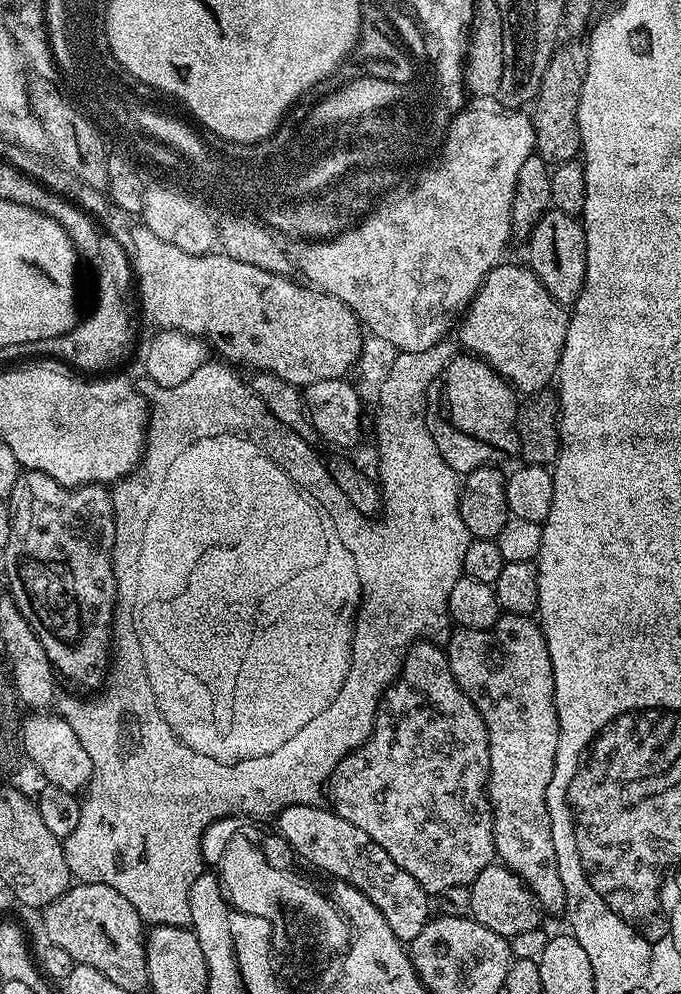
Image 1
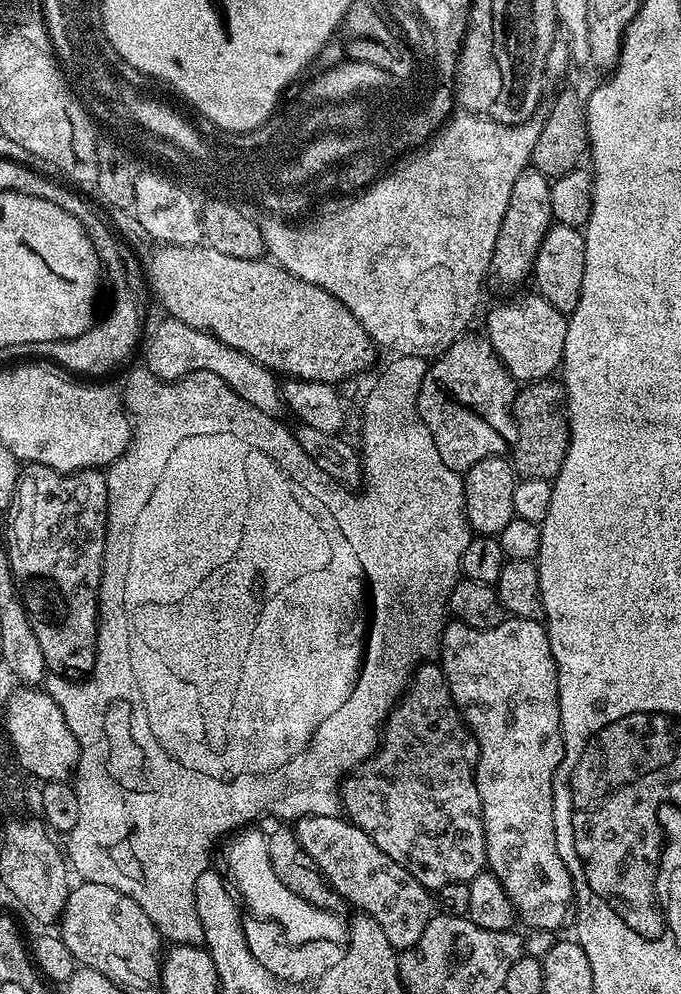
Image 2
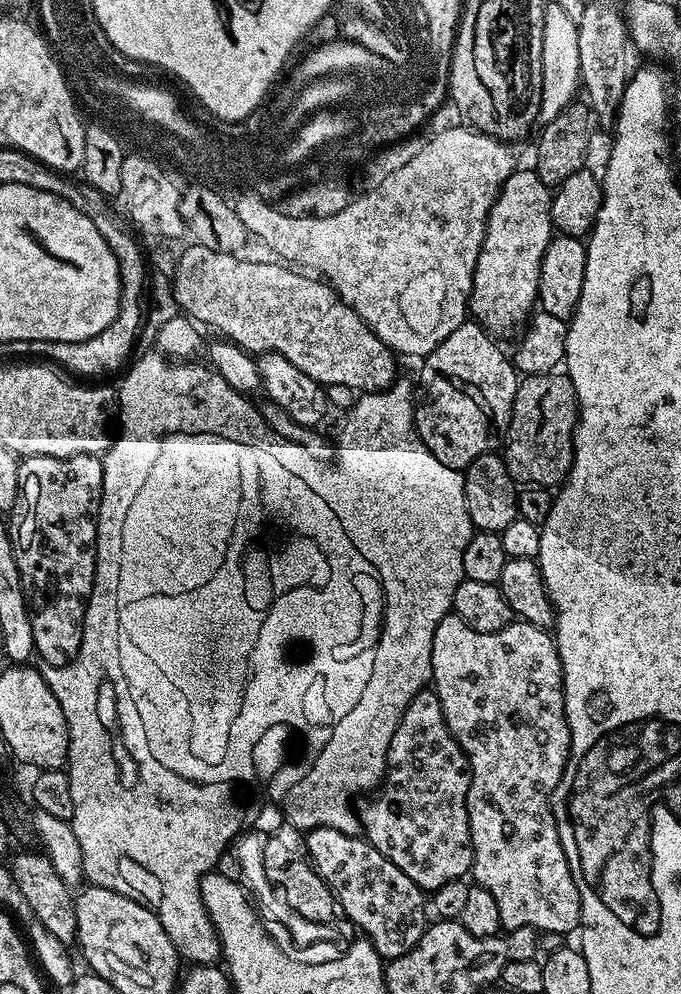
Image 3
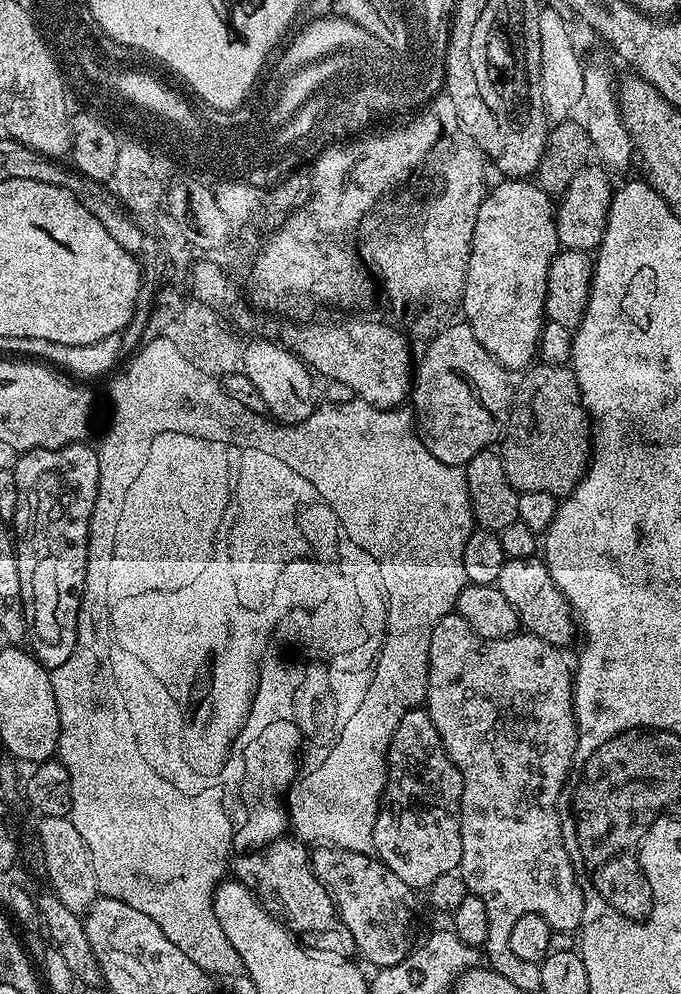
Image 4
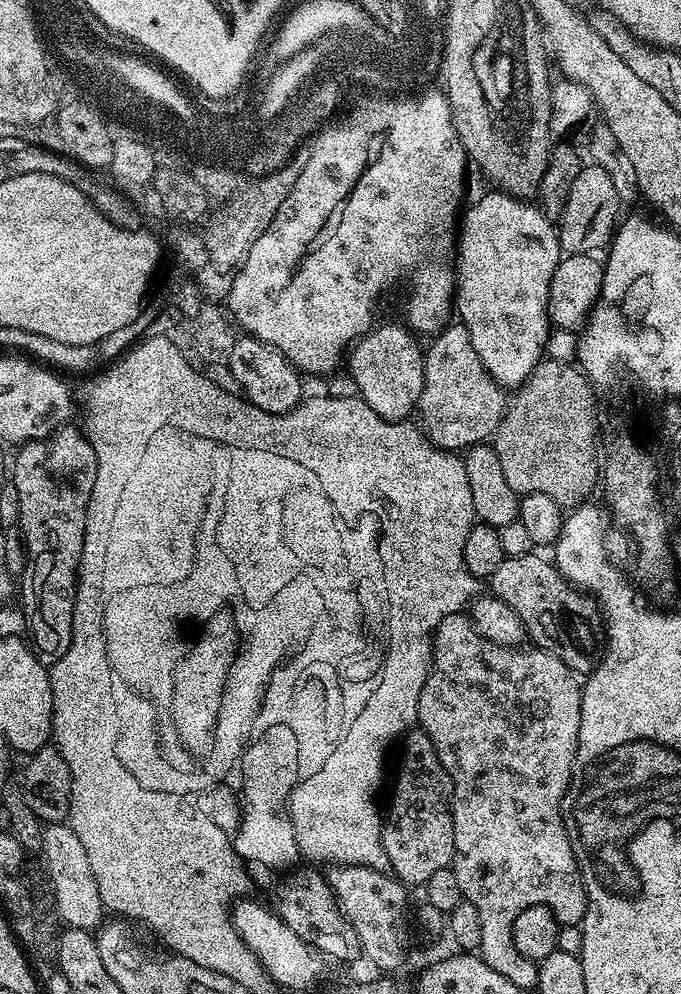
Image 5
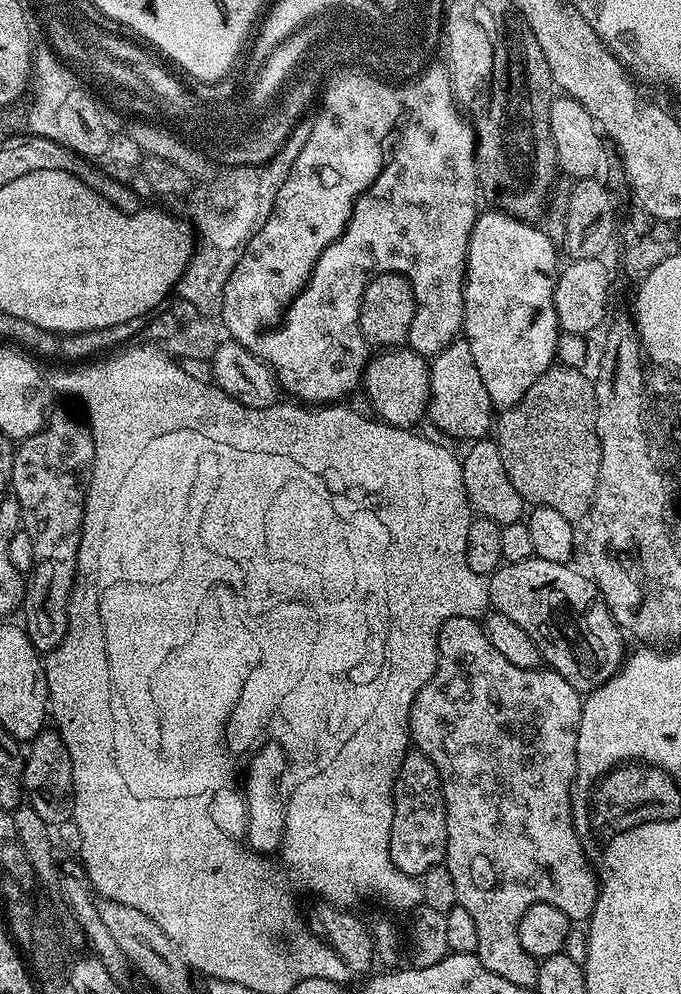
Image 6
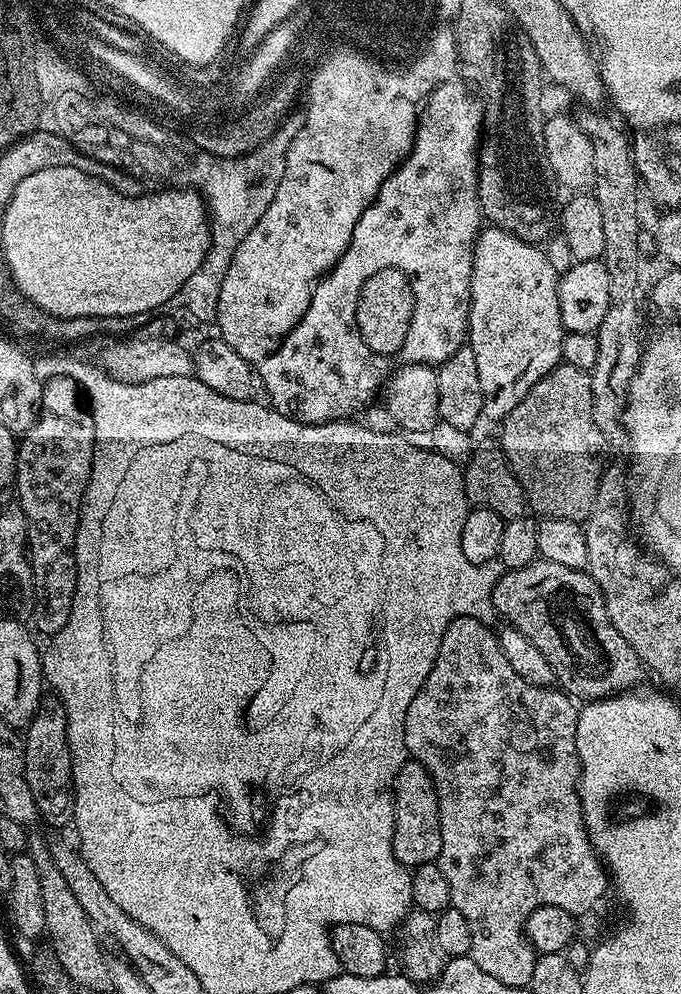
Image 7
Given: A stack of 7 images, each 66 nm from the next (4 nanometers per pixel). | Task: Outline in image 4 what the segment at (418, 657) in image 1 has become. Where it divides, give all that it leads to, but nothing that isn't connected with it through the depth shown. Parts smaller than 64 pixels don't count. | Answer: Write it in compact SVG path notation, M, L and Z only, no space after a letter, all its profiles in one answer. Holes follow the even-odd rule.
M427 707L412 708L398 722L388 747L388 781L374 822L372 847L406 886L426 890L441 874L460 867L462 774L446 754Z

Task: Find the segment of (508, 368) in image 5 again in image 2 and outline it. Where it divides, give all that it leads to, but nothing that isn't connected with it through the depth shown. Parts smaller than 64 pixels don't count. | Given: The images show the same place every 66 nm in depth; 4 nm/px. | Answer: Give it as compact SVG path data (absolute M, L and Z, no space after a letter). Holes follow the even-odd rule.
M533 166L524 168L514 181L514 190L510 190L510 206L506 206L506 218L502 218L500 237L494 246L490 269L491 275L497 276L502 283L520 284L524 279L529 279L538 246L542 246L542 238L554 223L550 210L551 189L549 178Z

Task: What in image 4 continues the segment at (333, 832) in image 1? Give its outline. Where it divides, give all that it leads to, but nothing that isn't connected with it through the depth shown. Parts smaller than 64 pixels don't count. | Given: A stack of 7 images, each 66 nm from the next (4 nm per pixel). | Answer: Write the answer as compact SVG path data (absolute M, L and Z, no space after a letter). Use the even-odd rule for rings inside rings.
M322 844L313 847L310 855L314 874L332 895L346 930L350 930L350 938L354 938L357 953L364 955L376 970L406 959L414 947L412 935L416 932L414 889L406 886L375 854Z

